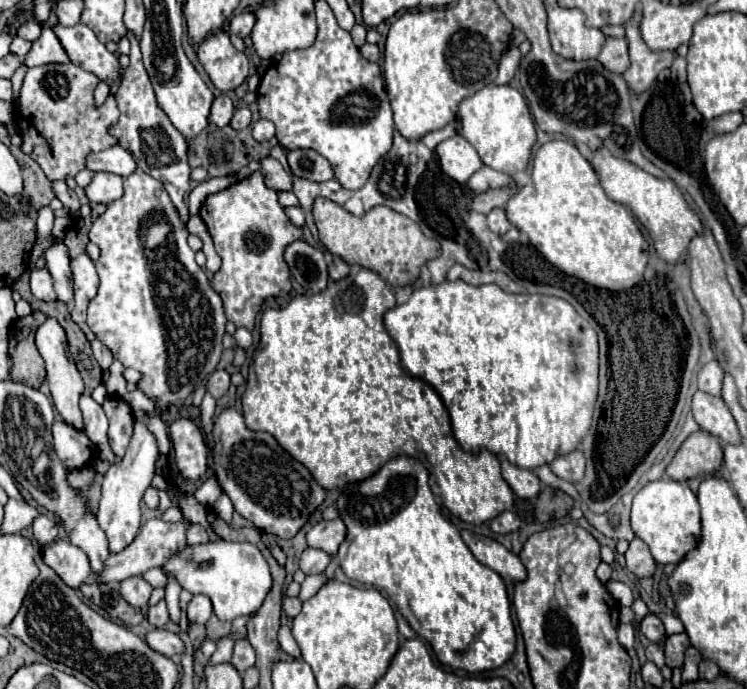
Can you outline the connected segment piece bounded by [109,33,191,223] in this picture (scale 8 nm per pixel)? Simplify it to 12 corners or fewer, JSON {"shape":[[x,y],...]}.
{"shape":[[139,39],[109,127],[189,221],[187,139],[157,105]]}

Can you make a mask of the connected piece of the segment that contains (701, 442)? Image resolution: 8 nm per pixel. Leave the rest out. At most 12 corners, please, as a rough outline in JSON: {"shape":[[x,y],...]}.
{"shape":[[699,429],[665,475],[681,483],[721,465],[721,443]]}

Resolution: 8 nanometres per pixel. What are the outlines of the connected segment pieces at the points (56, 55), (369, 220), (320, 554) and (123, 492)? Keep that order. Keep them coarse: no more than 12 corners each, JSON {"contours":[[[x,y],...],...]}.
{"contours":[[[47,27],[33,41],[23,65],[69,63],[55,33]],[[317,197],[319,241],[393,287],[441,253],[385,205],[357,217]],[[307,547],[301,555],[305,575],[323,573],[331,561],[323,549]],[[137,419],[103,479],[97,521],[111,553],[135,539],[157,441]]]}

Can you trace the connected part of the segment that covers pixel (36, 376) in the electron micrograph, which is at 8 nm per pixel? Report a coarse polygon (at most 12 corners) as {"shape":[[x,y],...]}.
{"shape":[[31,317],[11,327],[11,381],[39,389],[45,363]]}

